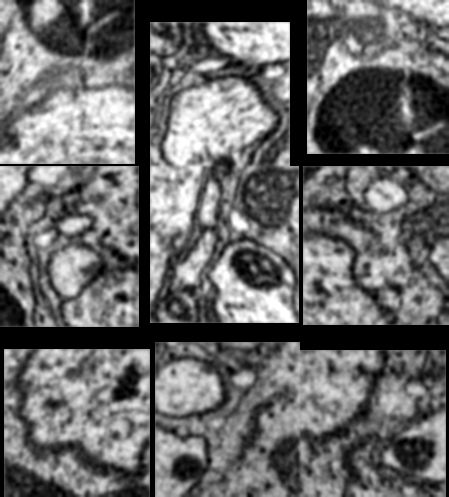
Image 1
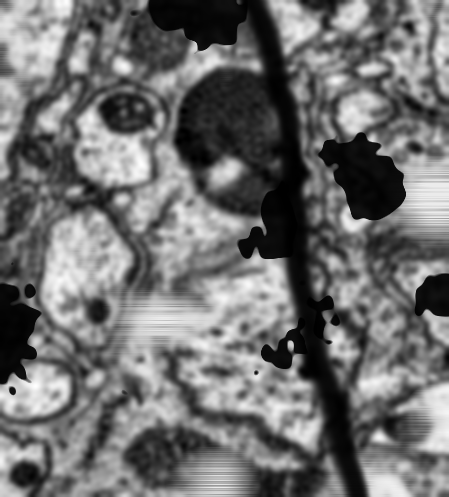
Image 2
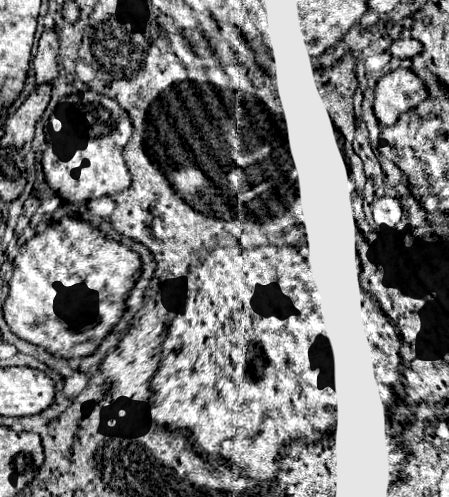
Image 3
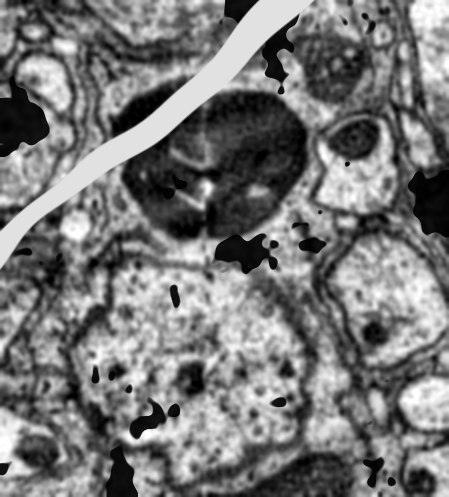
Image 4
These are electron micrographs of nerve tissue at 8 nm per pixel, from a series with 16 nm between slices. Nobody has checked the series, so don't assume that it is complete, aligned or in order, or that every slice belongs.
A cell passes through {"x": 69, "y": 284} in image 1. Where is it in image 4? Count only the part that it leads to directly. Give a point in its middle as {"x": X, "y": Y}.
{"x": 46, "y": 76}

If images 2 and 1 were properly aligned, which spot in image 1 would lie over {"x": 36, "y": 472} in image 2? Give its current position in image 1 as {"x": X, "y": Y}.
{"x": 198, "y": 465}

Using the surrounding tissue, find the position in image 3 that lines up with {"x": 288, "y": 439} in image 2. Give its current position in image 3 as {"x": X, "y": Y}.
{"x": 231, "y": 456}

